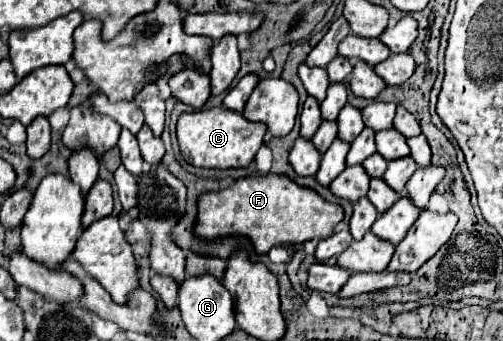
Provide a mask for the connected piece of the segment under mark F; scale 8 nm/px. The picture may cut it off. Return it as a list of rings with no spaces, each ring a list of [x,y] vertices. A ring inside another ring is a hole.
[[[261,174],[261,176],[247,176],[239,178],[233,186],[217,192],[205,192],[199,196],[199,216],[197,216],[197,226],[195,234],[205,240],[213,240],[219,236],[229,236],[229,234],[243,234],[253,240],[255,252],[265,254],[273,246],[299,246],[307,240],[323,240],[329,238],[335,232],[335,226],[343,220],[343,208],[339,204],[327,202],[321,194],[307,186],[299,186],[293,182],[287,174]]]

